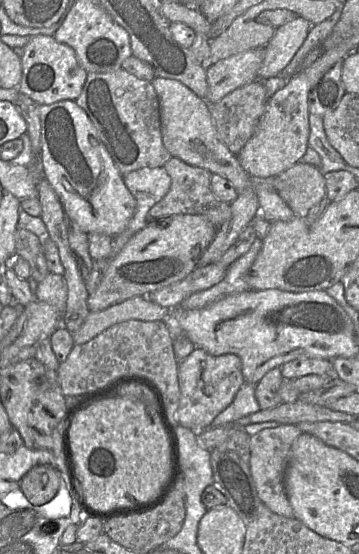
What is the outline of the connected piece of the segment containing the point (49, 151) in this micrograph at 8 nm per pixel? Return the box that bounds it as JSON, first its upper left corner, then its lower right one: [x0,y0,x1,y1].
[39,100,136,237]

